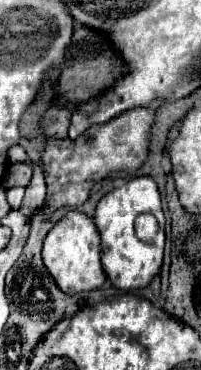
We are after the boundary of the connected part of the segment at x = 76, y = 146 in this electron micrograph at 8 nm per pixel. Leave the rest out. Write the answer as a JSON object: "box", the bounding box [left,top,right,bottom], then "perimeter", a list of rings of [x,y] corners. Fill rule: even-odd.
{"box":[42,109,154,215],"perimeter":[[[134,109],[114,117],[104,125],[92,125],[76,141],[46,139],[42,151],[42,171],[46,177],[46,215],[60,207],[80,207],[88,201],[94,183],[106,179],[114,171],[134,173],[148,155],[148,131],[154,123],[154,111]]]}

